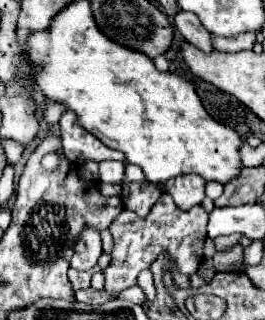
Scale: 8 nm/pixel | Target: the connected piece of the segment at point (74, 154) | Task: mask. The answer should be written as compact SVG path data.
M67 111L61 121L59 121L61 129L59 129L59 137L63 143L63 151L67 155L69 161L83 165L87 161L95 161L101 163L105 159L119 159L125 161L125 155L121 151L109 149L107 145L103 145L97 137L93 137L91 133L87 133L77 121L75 121L75 113Z

